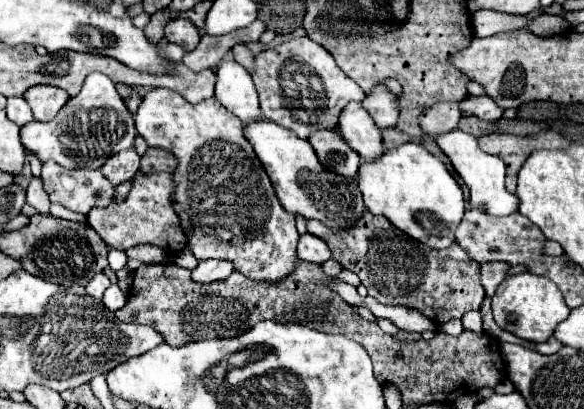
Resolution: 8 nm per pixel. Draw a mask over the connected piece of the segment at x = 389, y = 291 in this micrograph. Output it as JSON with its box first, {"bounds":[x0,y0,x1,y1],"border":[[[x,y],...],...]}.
{"bounds":[308,211,486,325],"border":[[[370,211],[358,219],[356,227],[344,233],[334,233],[314,219],[308,221],[308,231],[326,241],[332,259],[344,269],[354,271],[362,285],[368,287],[368,295],[382,305],[412,307],[440,325],[450,319],[462,319],[462,315],[472,309],[480,309],[486,297],[480,283],[480,265],[472,261],[458,243],[442,251],[430,249],[398,231],[388,219],[372,215]]]}

